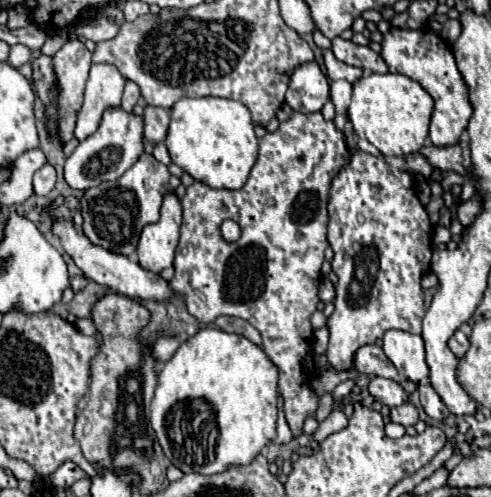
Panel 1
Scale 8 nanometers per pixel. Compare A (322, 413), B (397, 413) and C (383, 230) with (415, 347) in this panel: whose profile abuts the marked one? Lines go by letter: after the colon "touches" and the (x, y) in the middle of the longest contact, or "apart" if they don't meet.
A: apart
B: apart
C: touches (399, 329)

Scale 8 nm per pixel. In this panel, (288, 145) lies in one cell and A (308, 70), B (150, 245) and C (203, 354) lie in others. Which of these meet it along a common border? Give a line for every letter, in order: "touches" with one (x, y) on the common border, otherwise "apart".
A: touches (307, 113)
B: touches (179, 233)
C: touches (273, 365)

